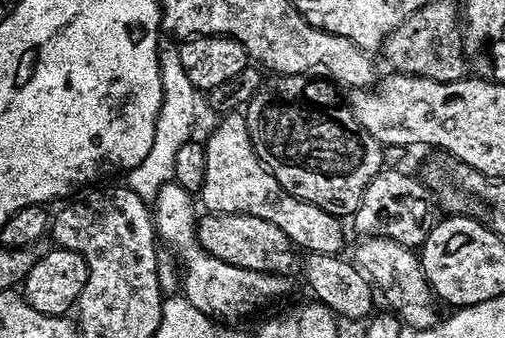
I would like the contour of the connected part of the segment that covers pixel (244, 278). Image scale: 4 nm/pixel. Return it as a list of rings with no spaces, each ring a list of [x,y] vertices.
[[[174,181],[165,184],[153,199],[154,229],[160,241],[167,242],[181,258],[181,290],[189,303],[211,316],[233,320],[265,307],[290,290],[291,280],[288,275],[239,268],[207,253],[197,240],[198,215],[195,208],[194,197]]]

